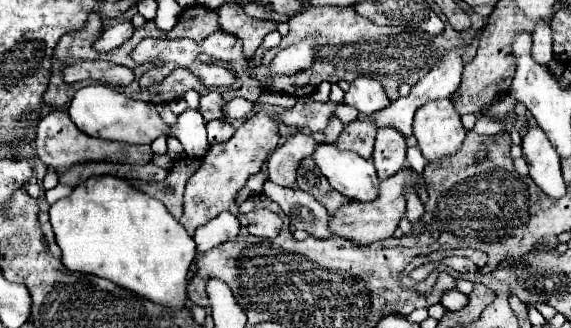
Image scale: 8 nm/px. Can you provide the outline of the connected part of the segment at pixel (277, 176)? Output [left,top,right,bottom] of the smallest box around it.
[269,134,317,188]

